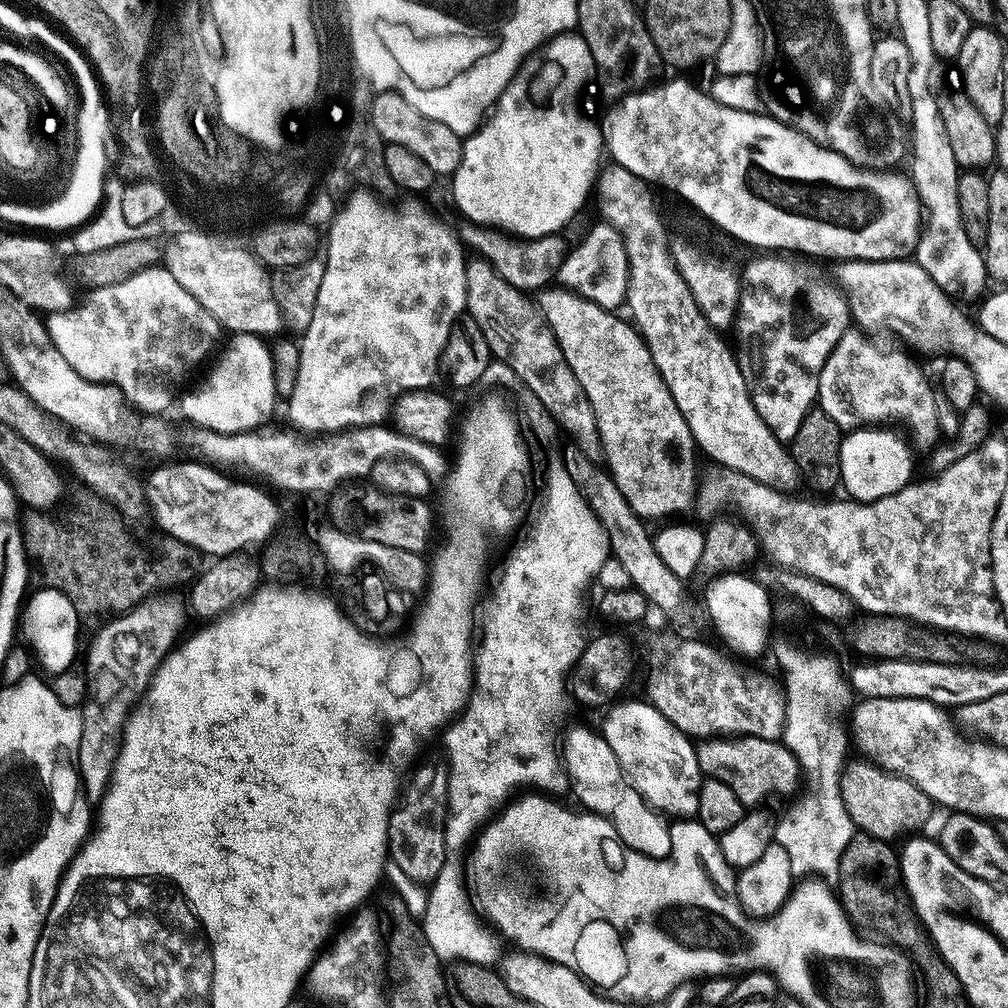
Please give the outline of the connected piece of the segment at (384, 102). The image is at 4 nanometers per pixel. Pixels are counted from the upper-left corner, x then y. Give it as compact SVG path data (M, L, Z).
M377 92L371 100L372 128L381 136L384 144L397 144L406 150L412 150L418 154L418 158L422 158L422 162L426 162L426 166L430 166L430 170L436 172L437 177L451 177L460 165L464 146L462 138L454 134L450 126L442 126L442 122L434 122L418 114L418 110L414 110L414 106L410 106L410 102L406 102L406 98L397 92Z

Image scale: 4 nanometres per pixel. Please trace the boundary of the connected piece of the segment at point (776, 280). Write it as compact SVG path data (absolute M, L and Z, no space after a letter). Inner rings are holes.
M760 254L757 260L749 262L745 268L742 268L742 287L740 289L740 310L736 314L735 329L740 334L740 340L744 343L744 356L748 359L746 362L746 372L750 377L748 380L748 391L752 393L752 401L758 410L758 414L762 418L762 422L766 422L766 426L780 441L791 442L794 434L798 434L798 426L802 426L802 418L806 418L806 414L817 403L816 395L818 394L818 378L822 366L826 362L826 358L834 350L834 346L838 342L838 338L842 338L842 334L848 331L850 327L850 309L848 306L848 297L835 283L833 285L818 269L815 263L805 262L800 258L789 258L784 254Z

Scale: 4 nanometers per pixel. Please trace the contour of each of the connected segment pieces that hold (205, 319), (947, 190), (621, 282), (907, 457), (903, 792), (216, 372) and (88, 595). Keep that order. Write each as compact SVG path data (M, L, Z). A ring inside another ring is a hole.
M166 266L147 268L138 274L134 274L130 278L126 278L126 282L118 282L117 284L106 286L105 288L96 288L93 293L93 296L90 297L85 304L77 303L75 306L63 312L53 312L47 317L47 336L52 340L53 348L58 350L58 354L62 354L62 358L66 358L66 362L70 362L70 366L74 366L74 370L78 370L78 374L82 374L82 378L91 380L94 384L111 384L112 387L117 388L117 390L121 392L125 401L127 401L131 407L133 404L134 407L141 408L144 412L164 414L160 412L166 411L171 404L173 407L174 401L181 391L180 383L187 378L188 371L190 371L191 368L198 367L199 364L211 354L212 347L216 344L216 339L222 335L220 323L213 318L210 314L210 310L206 310L206 306L202 306L198 302L198 298L194 298L194 294L190 294L190 290L184 289L184 287L178 283L178 278L174 278L174 274L170 274L170 270Z
M936 96L930 100L913 100L910 105L910 179L916 189L926 219L922 224L920 240L914 253L915 263L926 270L943 292L976 294L989 281L985 257L981 249L962 230L962 218L958 214L958 178L960 172L950 150L950 138L946 138L946 126L942 126L942 114L938 114Z
M599 222L588 232L588 237L569 251L554 272L560 288L568 288L577 292L582 298L593 300L598 306L609 310L616 310L628 299L628 259L626 246L614 230L614 226L607 222Z
M860 426L849 431L840 441L840 482L851 499L859 500L861 504L869 504L871 500L886 498L890 494L900 492L913 479L912 452L908 444L896 432L891 432L888 426Z
M849 759L840 774L840 789L842 790L842 806L846 806L846 814L850 814L853 825L863 835L873 836L879 840L895 841L895 836L903 828L920 830L932 816L934 805L930 797L914 782L905 776L889 772L867 759Z
M236 334L231 339L208 377L193 392L185 391L178 400L181 414L190 423L197 424L200 430L222 435L255 432L269 423L267 420L278 404L271 347L259 336Z
M99 507L90 509L81 518L80 524L59 524L52 514L44 510L28 510L22 516L24 552L28 556L31 571L40 575L39 583L43 587L61 591L85 617L112 618L129 612L153 594L163 593L160 592L163 588L176 588L179 584L191 585L205 567L205 557L194 546L171 538L165 539L160 556L148 560L147 554L128 538L123 528L125 525L117 513L111 507Z

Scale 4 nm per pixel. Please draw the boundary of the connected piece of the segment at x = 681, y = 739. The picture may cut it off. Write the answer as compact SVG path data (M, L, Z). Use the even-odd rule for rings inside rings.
M640 700L616 703L605 716L600 733L618 758L632 788L649 805L661 813L674 814L676 818L693 817L698 808L697 792L704 781L696 747L656 707Z

